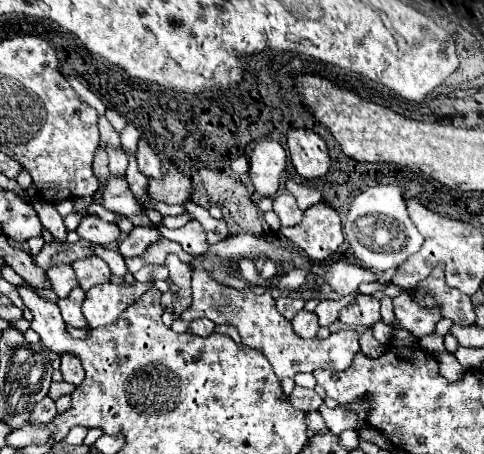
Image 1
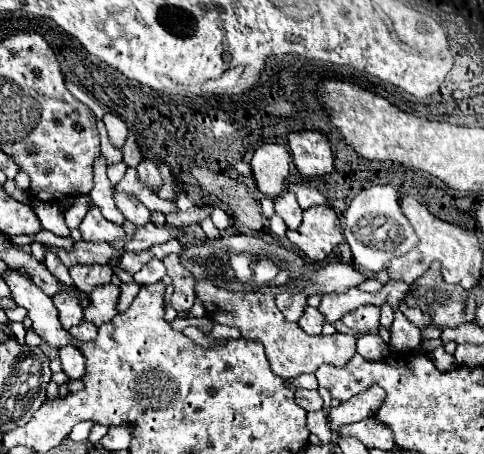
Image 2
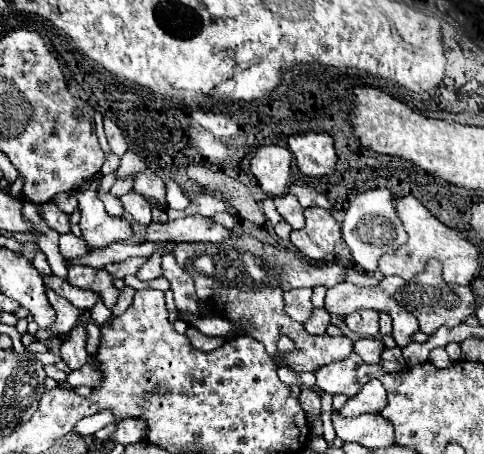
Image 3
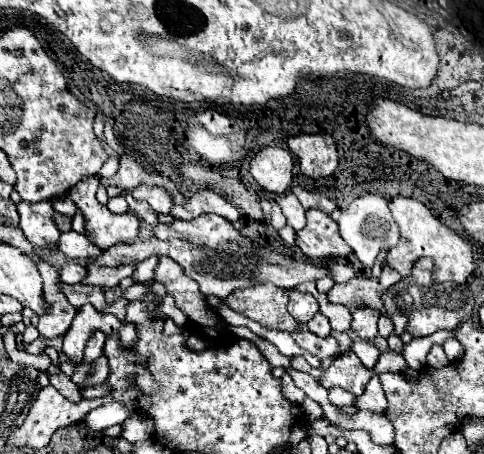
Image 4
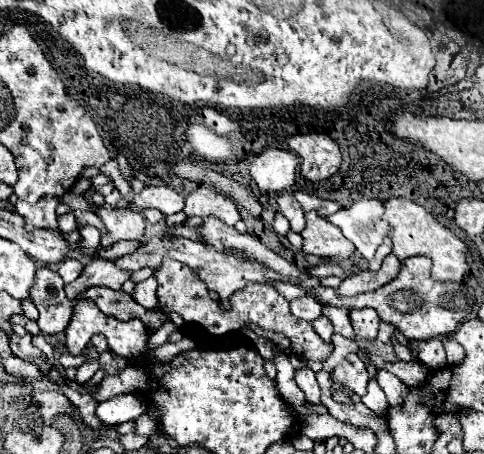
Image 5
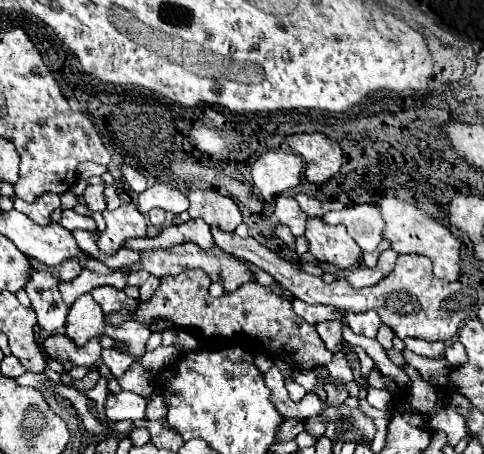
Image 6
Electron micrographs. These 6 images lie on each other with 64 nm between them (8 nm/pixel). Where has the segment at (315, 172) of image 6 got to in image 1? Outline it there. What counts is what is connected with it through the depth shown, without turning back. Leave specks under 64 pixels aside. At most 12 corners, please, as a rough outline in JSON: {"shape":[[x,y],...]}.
{"shape":[[290,130],[288,152],[302,178],[330,170],[326,142],[314,130]]}

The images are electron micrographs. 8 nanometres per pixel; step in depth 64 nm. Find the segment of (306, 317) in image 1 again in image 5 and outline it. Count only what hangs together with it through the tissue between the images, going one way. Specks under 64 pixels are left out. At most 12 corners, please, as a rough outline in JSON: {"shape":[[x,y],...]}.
{"shape":[[320,316],[312,322],[320,338],[332,344],[334,324]]}

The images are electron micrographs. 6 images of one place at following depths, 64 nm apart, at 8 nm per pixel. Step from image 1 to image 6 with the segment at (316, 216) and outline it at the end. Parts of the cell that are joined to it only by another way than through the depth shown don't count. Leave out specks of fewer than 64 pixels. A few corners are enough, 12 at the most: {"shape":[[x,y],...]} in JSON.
{"shape":[[308,218],[310,254],[348,270],[360,262],[360,246],[344,226]]}

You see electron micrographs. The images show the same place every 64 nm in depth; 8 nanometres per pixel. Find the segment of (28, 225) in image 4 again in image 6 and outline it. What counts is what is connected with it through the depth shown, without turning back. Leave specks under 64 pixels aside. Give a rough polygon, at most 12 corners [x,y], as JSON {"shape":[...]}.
{"shape":[[48,192],[34,202],[14,196],[14,210],[34,224],[50,224],[60,208],[58,194]]}

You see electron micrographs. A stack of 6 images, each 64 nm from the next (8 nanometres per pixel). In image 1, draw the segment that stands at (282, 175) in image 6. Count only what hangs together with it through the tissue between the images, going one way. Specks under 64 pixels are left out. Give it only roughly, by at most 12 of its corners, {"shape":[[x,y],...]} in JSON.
{"shape":[[272,140],[250,154],[250,180],[260,196],[274,196],[288,154]]}

